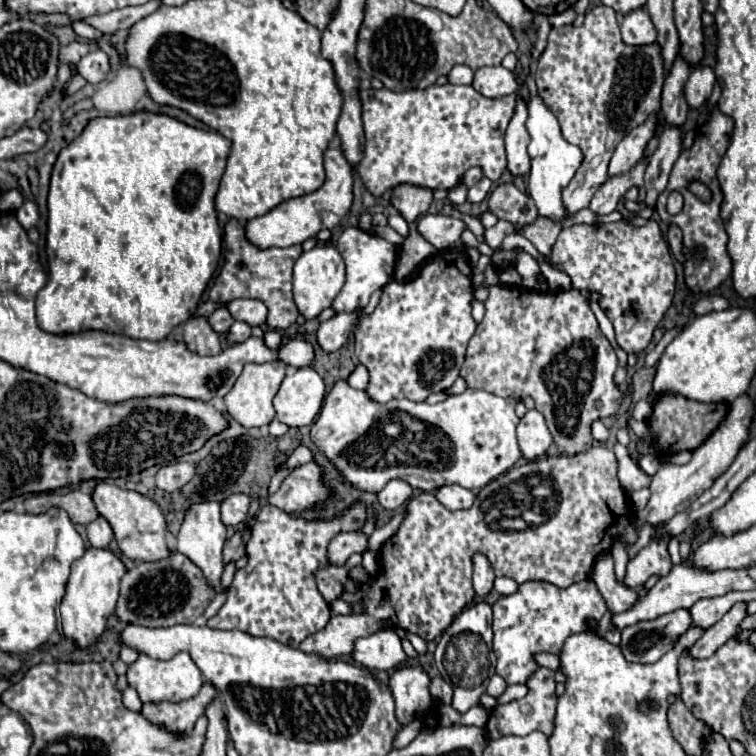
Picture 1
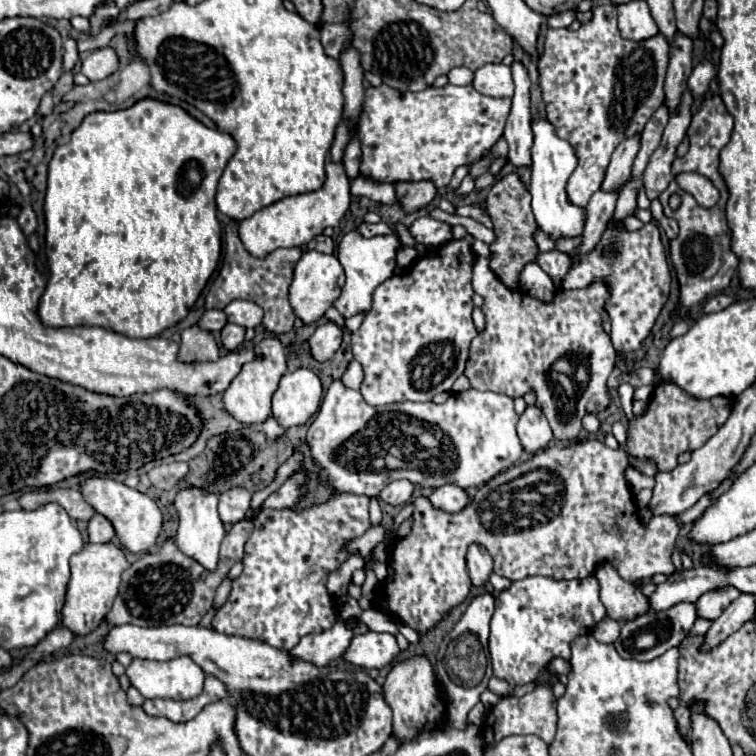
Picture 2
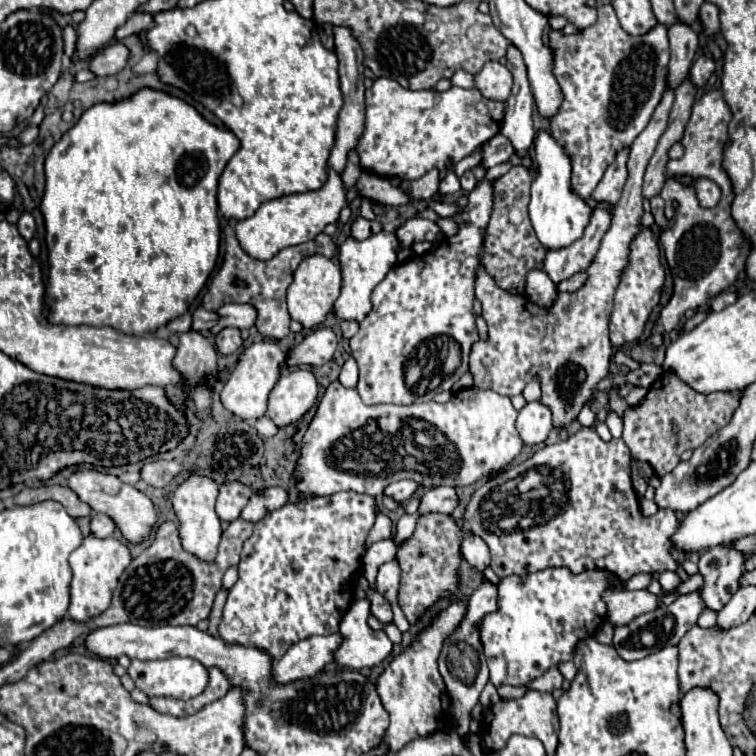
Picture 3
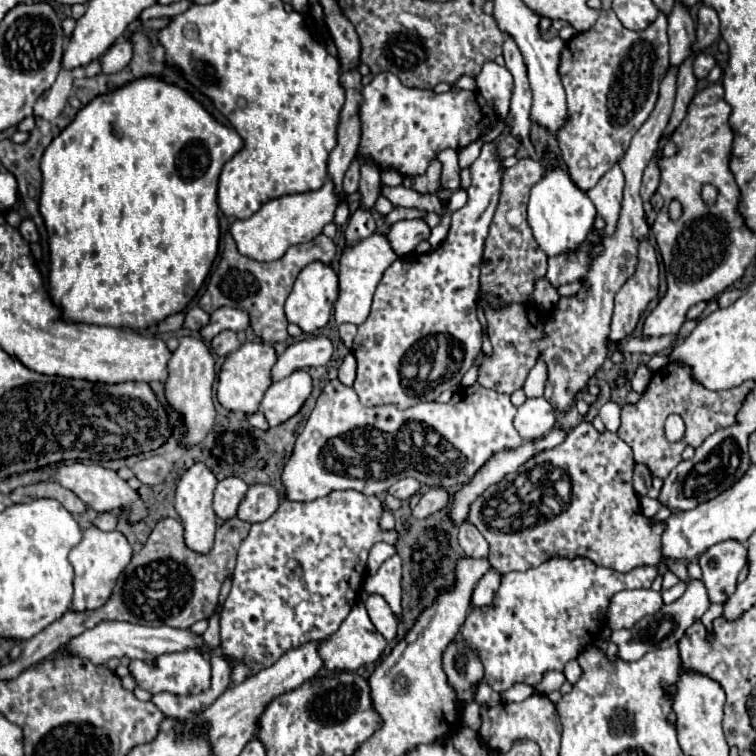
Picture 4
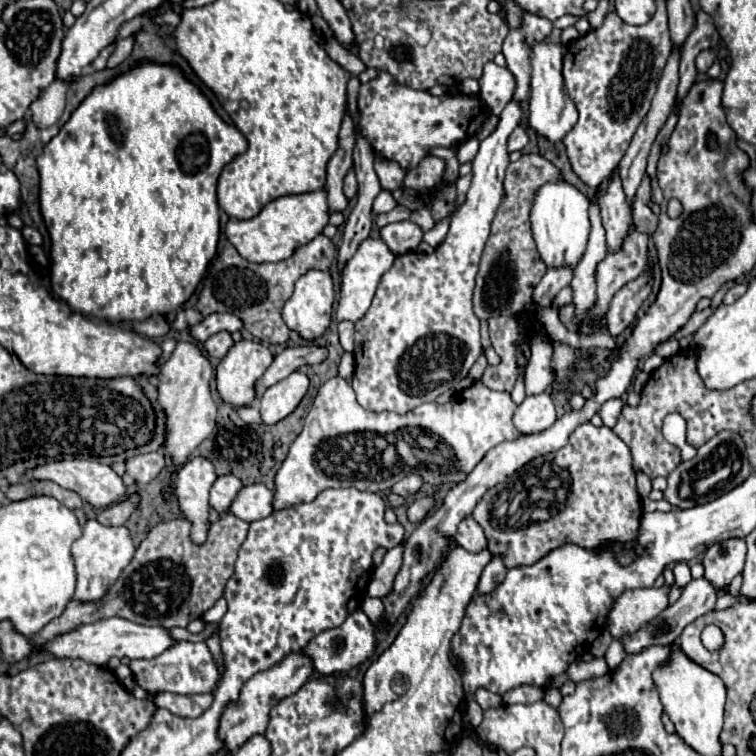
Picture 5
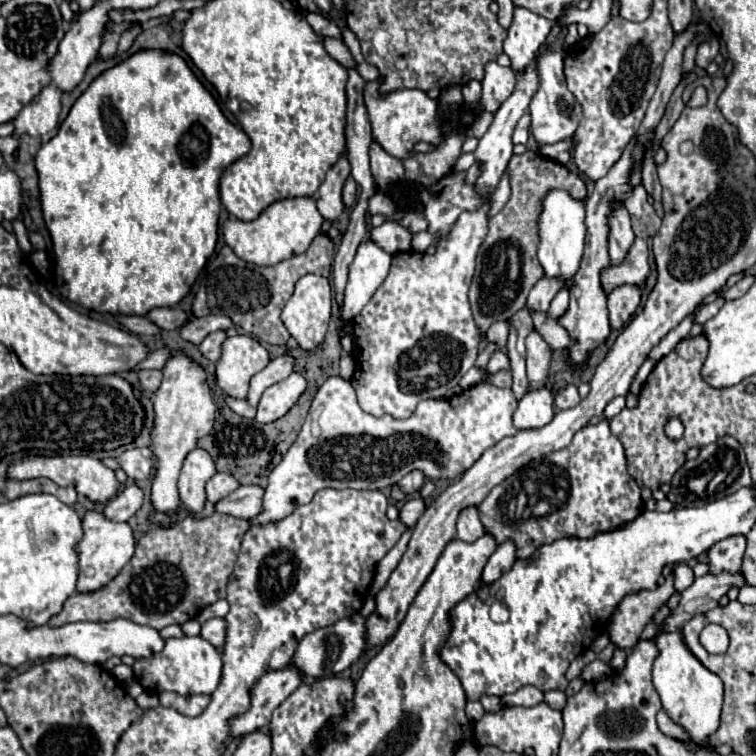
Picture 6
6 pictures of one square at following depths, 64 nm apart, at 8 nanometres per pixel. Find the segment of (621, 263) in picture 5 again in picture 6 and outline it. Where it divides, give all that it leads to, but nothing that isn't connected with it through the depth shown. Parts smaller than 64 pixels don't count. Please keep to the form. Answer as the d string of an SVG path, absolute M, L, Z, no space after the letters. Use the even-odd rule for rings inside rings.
M636 238L626 262L622 266L610 266L602 274L602 286L610 292L614 286L620 284L636 284L642 286L648 278L648 244L642 238Z

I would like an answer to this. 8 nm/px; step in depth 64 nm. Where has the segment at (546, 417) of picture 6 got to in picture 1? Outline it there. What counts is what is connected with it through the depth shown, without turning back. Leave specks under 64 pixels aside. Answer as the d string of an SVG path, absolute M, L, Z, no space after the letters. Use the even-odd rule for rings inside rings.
M528 410L518 424L518 444L526 460L544 456L552 444L552 434L538 410Z

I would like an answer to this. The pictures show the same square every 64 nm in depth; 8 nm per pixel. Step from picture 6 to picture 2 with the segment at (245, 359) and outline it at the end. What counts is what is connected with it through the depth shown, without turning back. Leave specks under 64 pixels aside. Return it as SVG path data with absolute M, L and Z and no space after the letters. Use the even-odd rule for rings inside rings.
M276 336L264 338L260 344L254 346L256 358L242 366L230 386L224 390L224 408L230 416L234 416L242 424L260 424L270 416L270 402L272 394L278 388L280 378L286 372L286 350Z

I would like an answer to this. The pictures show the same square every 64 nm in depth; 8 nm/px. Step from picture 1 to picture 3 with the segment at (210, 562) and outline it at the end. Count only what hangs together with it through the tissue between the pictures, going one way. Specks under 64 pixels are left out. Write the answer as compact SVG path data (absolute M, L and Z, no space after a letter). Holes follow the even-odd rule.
M190 474L174 492L174 512L180 522L180 540L186 552L202 558L204 562L212 562L216 556L216 548L220 542L220 518L214 512L214 502L218 496L218 484L202 474Z

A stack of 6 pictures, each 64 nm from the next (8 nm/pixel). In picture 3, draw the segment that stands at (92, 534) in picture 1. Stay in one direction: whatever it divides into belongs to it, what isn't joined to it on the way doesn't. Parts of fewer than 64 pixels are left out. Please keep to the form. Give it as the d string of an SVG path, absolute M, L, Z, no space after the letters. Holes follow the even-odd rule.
M94 514L92 516L92 522L90 522L90 528L92 528L92 534L98 536L98 538L106 538L110 534L114 534L114 520L106 514Z

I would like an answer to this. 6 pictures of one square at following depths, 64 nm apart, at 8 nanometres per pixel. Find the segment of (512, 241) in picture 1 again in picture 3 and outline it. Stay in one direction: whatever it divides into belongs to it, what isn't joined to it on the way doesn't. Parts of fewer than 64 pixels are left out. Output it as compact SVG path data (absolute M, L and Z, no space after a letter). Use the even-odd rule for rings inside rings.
M590 198L590 206L594 206L594 214L590 218L590 226L586 226L584 236L574 242L568 248L562 250L550 250L544 260L544 272L550 276L554 284L560 284L562 280L584 272L590 262L594 260L594 254L598 252L600 240L610 228L610 214L606 210L598 210L596 202Z

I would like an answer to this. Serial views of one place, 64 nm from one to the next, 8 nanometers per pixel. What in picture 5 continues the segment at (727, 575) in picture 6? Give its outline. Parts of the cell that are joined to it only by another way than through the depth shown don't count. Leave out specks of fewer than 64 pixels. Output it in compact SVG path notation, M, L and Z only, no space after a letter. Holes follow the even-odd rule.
M698 578L698 580L692 580L684 590L682 590L682 596L670 604L658 618L650 620L646 626L642 626L642 630L638 630L636 634L630 634L630 638L626 638L624 644L624 650L626 654L636 654L638 650L646 648L646 646L654 646L654 644L660 644L660 646L666 646L666 642L676 642L682 634L682 630L694 622L696 618L700 618L702 614L710 612L716 604L716 598L718 598L718 592L716 588L706 580L706 578Z

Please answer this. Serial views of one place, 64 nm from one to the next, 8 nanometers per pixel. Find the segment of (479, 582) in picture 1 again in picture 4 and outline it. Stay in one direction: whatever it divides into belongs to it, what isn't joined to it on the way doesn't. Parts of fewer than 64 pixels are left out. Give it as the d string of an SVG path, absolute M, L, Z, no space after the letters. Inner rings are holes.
M462 522L460 530L458 530L458 542L460 542L466 556L472 556L472 558L486 558L488 556L486 538L470 522Z

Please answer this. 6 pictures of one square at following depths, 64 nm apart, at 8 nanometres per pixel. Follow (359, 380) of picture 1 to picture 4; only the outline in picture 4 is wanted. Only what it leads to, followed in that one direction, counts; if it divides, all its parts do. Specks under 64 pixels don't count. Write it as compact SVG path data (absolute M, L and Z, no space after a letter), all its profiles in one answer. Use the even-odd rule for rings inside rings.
M348 354L348 356L344 358L344 362L342 362L342 366L340 366L340 372L338 372L338 378L340 378L342 384L352 386L354 378L356 378L356 360L354 360L352 354Z

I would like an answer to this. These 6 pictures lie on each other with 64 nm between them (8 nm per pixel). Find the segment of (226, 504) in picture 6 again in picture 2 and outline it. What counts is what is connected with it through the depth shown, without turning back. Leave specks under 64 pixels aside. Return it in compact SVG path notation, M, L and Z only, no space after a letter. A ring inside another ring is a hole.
M296 474L292 478L288 478L274 494L270 494L260 510L266 510L266 508L294 508L294 502L304 494L304 474Z

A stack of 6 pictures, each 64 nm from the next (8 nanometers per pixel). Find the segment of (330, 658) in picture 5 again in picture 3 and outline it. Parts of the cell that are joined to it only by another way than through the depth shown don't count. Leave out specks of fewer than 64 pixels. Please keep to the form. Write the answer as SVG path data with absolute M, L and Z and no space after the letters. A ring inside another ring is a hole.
M354 600L350 610L344 614L340 622L340 646L332 652L334 662L360 670L378 666L392 652L392 642L384 632L376 632L368 626L370 616L370 600Z

